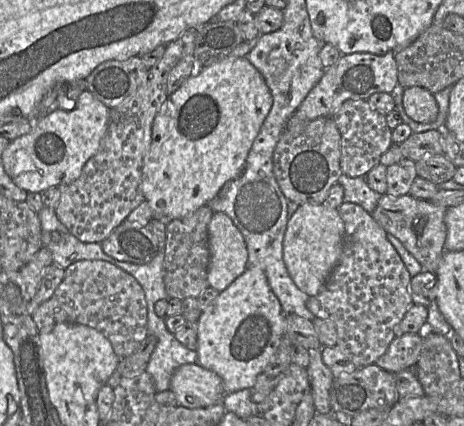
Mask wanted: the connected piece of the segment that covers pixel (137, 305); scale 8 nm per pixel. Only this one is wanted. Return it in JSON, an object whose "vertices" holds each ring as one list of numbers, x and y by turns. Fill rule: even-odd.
{"vertices":[[81,260,68,266,52,297,42,303,31,316,39,334,49,333,60,323,82,324,96,329,110,341,119,362,132,355,148,336,147,302,142,287,132,275,102,260]]}

